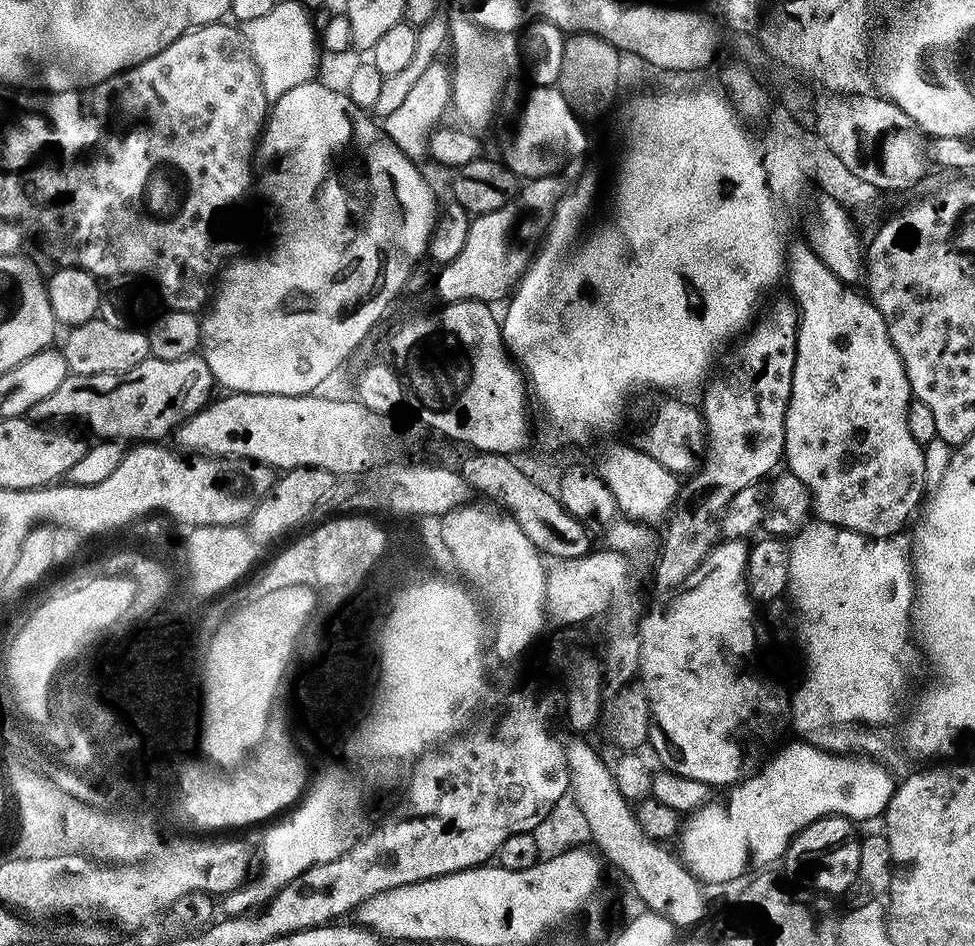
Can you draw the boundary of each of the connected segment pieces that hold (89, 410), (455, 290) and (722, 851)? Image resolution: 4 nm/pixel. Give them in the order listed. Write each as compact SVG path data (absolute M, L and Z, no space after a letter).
M193 354L186 358L174 358L173 360L163 360L157 356L149 355L148 359L138 362L138 366L134 366L134 370L122 370L122 374L90 374L89 376L73 376L69 374L62 382L62 386L58 386L58 390L54 390L54 394L50 394L50 398L42 398L42 402L38 402L38 406L32 408L30 416L31 419L36 422L44 422L47 416L73 416L76 420L85 420L85 422L97 432L97 437L105 440L118 440L121 442L160 442L165 439L163 436L171 437L181 424L186 423L192 415L198 414L199 411L207 407L214 396L212 388L214 389L214 381L210 374L210 366L206 366L203 355Z
M507 206L477 215L468 224L466 242L462 242L458 258L443 265L437 271L440 272L437 276L435 273L434 288L436 284L436 296L440 302L454 304L459 300L477 300L492 306L495 305L495 300L503 301L511 297L526 267L526 255L524 256L523 250L515 248L508 241L508 231L515 224L516 212Z
M796 738L793 744L786 745L774 756L739 784L731 785L727 789L728 800L709 799L708 803L683 821L678 833L678 855L683 860L684 867L705 885L711 886L738 878L749 871L748 863L751 860L756 864L772 864L775 860L777 863L788 851L793 838L806 826L810 826L810 822L823 816L845 816L853 822L872 820L875 816L876 819L883 817L884 809L894 791L894 779L880 765L881 761L863 754L833 754L817 744L809 744L803 738Z

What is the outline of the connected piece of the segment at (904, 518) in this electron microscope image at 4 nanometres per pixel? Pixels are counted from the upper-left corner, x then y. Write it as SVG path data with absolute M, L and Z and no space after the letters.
M800 242L787 249L786 268L792 272L792 292L800 314L800 326L796 331L796 357L794 358L794 374L792 375L792 393L786 410L786 426L784 427L784 459L787 471L792 472L812 498L815 517L821 522L838 525L839 528L850 529L862 533L872 539L889 539L899 535L899 532L911 518L920 499L924 496L924 479L929 479L924 461L924 448L914 442L914 434L910 434L908 425L908 405L913 399L912 391L906 378L904 363L900 360L898 350L894 350L894 342L886 330L886 322L882 314L863 291L853 285L844 284L835 276L823 262L812 252L807 243Z

